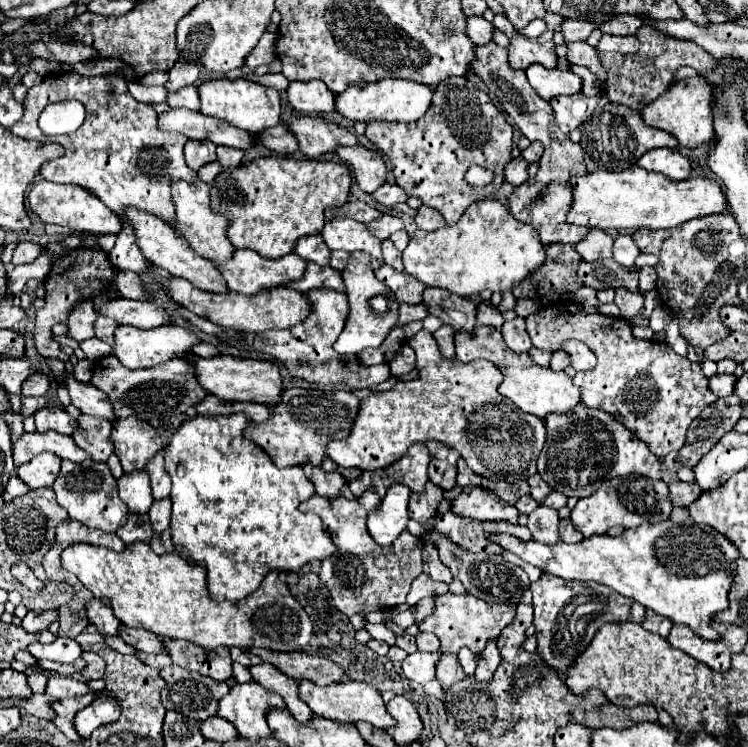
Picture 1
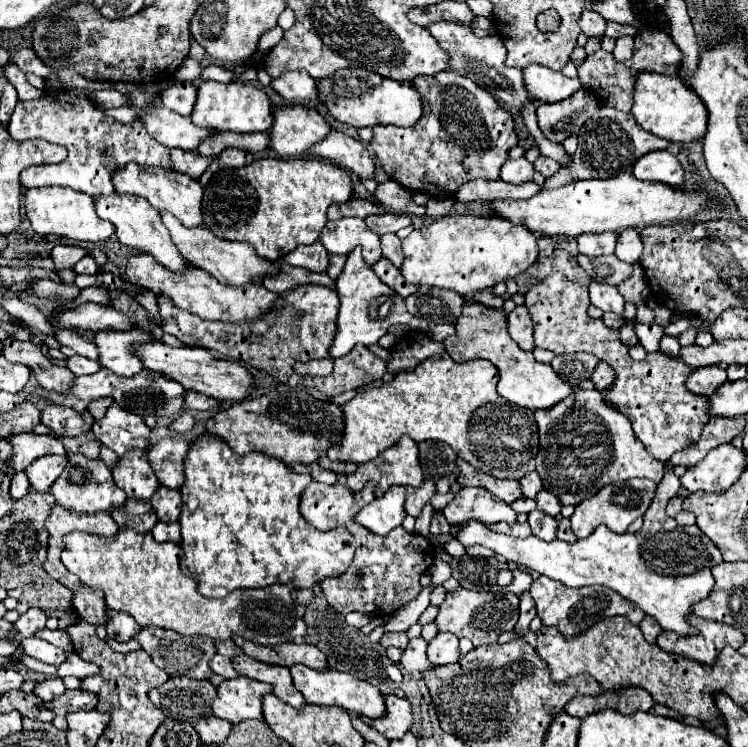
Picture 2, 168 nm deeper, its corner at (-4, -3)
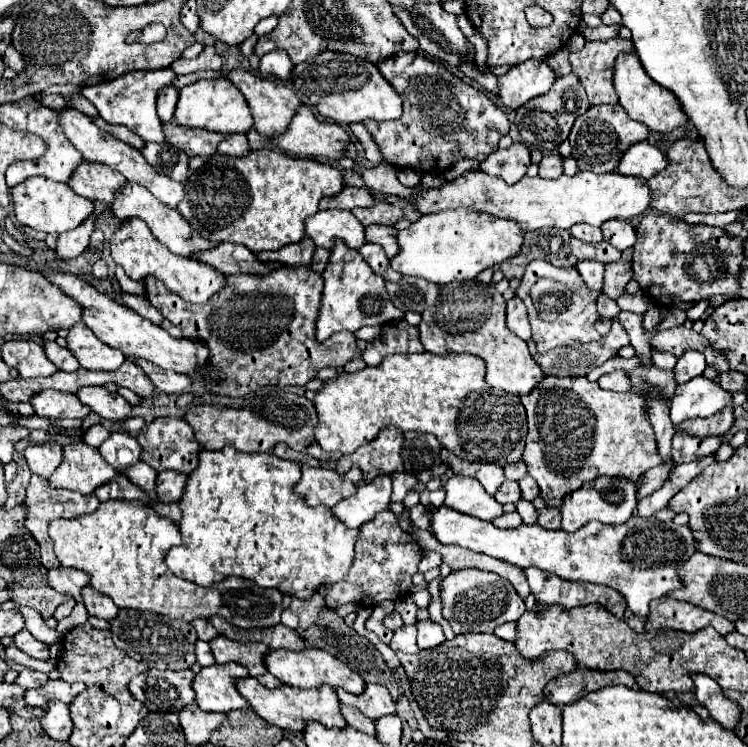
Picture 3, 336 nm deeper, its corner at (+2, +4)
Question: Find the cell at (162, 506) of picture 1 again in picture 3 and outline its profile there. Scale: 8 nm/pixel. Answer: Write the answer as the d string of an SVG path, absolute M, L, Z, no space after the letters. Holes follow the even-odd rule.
M165 470L157 476L157 500L159 502L177 502L185 490L187 476L183 472Z

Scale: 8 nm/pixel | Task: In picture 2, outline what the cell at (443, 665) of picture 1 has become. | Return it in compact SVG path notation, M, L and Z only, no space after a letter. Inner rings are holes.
M437 633L437 637L427 647L427 657L435 667L457 663L459 653L459 639L453 633Z

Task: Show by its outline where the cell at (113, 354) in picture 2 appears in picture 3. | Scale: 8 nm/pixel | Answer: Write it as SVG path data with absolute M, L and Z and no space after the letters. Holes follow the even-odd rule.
M77 322L73 328L69 328L67 348L79 360L81 368L89 370L117 370L121 362L125 362L125 356L121 356L117 348L101 344L101 340L97 340L97 336L93 336L83 322Z

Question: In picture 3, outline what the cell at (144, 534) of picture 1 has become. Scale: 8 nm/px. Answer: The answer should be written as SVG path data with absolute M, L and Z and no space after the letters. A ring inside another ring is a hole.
M117 474L113 482L109 480L109 484L103 484L101 488L97 488L95 496L97 496L101 502L107 502L107 500L139 500L139 502L143 502L143 504L149 504L149 496L147 496L141 488L133 486L133 484L131 484L125 476L121 476L121 474Z

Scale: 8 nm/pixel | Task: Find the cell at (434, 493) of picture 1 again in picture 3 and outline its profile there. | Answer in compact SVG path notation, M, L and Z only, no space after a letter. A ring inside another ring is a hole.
M397 472L397 474L391 474L391 480L393 480L393 494L391 494L391 502L403 502L405 494L409 490L415 488L417 484L417 478L411 476L411 474L405 474L405 472Z

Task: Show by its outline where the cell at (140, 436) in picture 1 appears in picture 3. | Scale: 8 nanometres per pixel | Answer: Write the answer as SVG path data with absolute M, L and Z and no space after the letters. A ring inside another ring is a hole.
M89 386L89 388L81 388L75 394L83 404L87 404L95 414L99 414L105 420L111 422L123 422L125 418L131 416L131 404L119 396L119 394L111 394L107 388L103 386Z

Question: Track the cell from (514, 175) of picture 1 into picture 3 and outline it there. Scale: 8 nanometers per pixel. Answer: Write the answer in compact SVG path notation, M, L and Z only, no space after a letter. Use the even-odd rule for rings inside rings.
M513 144L507 150L497 150L481 162L481 170L503 178L507 184L519 182L531 166L531 150L525 144Z

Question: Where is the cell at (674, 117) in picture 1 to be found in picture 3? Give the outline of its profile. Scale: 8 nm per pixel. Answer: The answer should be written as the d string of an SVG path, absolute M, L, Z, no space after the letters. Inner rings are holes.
M635 52L617 56L615 66L613 66L613 88L619 96L619 104L627 112L627 116L637 122L643 122L653 132L671 132L673 128L683 126L687 122L687 116L685 116L683 108L679 106L679 100L647 76L647 72L643 70Z

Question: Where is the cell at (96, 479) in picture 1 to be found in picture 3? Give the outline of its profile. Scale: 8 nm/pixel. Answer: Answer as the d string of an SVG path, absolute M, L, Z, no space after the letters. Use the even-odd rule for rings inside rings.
M79 442L63 448L63 462L49 476L53 488L67 488L81 494L93 494L97 486L113 480L117 472L105 464L99 450Z

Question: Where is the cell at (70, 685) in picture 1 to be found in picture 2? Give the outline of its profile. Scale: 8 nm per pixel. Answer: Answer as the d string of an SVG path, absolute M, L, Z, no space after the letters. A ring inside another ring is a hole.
M49 677L49 679L45 679L43 683L39 683L37 689L35 689L35 695L41 697L43 701L57 699L57 697L63 695L63 693L65 693L65 685L63 685L63 681L61 681L59 677Z

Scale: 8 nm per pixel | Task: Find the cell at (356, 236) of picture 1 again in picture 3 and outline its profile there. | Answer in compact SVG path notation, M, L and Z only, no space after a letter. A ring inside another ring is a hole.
M325 210L317 212L315 216L307 218L305 234L315 242L319 248L333 248L335 238L343 240L349 248L359 250L365 244L363 224L349 210Z

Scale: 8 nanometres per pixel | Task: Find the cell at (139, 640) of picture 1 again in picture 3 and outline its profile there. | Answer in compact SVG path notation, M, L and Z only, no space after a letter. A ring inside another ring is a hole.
M85 586L81 596L83 596L83 604L91 616L97 616L103 620L113 620L119 612L119 608L113 604L113 600L109 600L109 596L103 596L101 592L93 590L91 586Z

